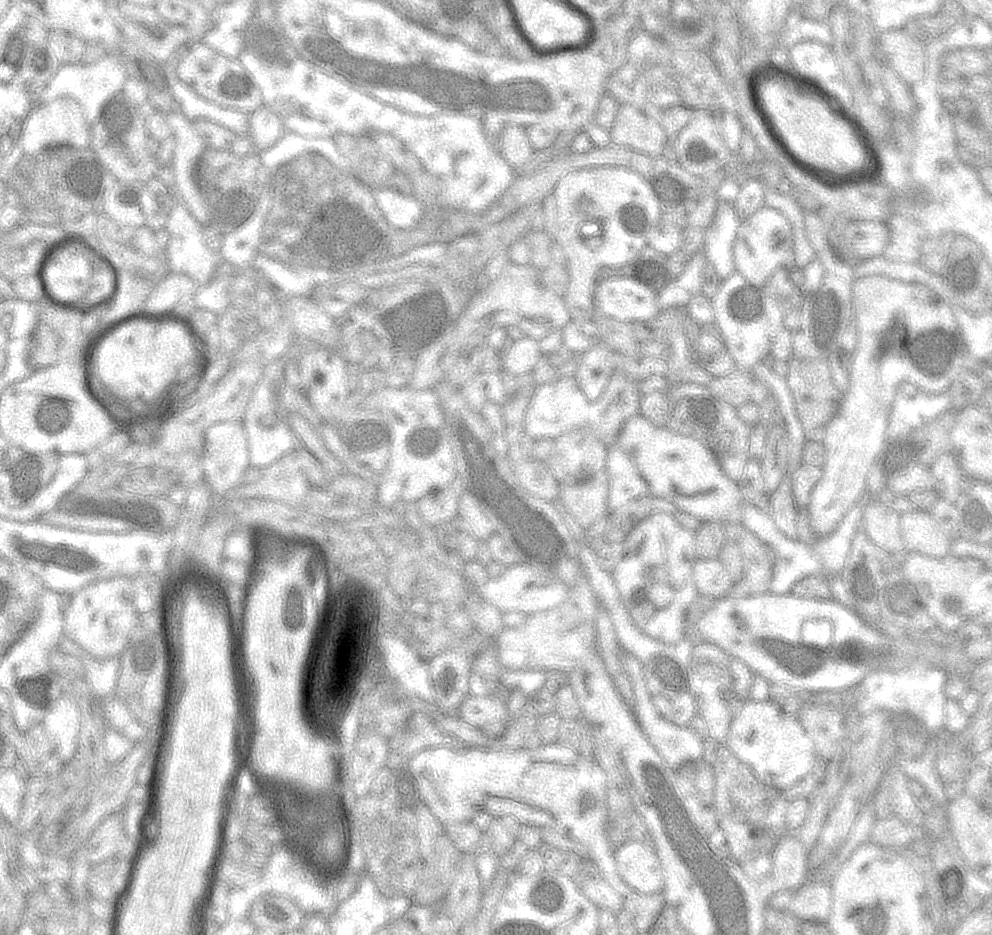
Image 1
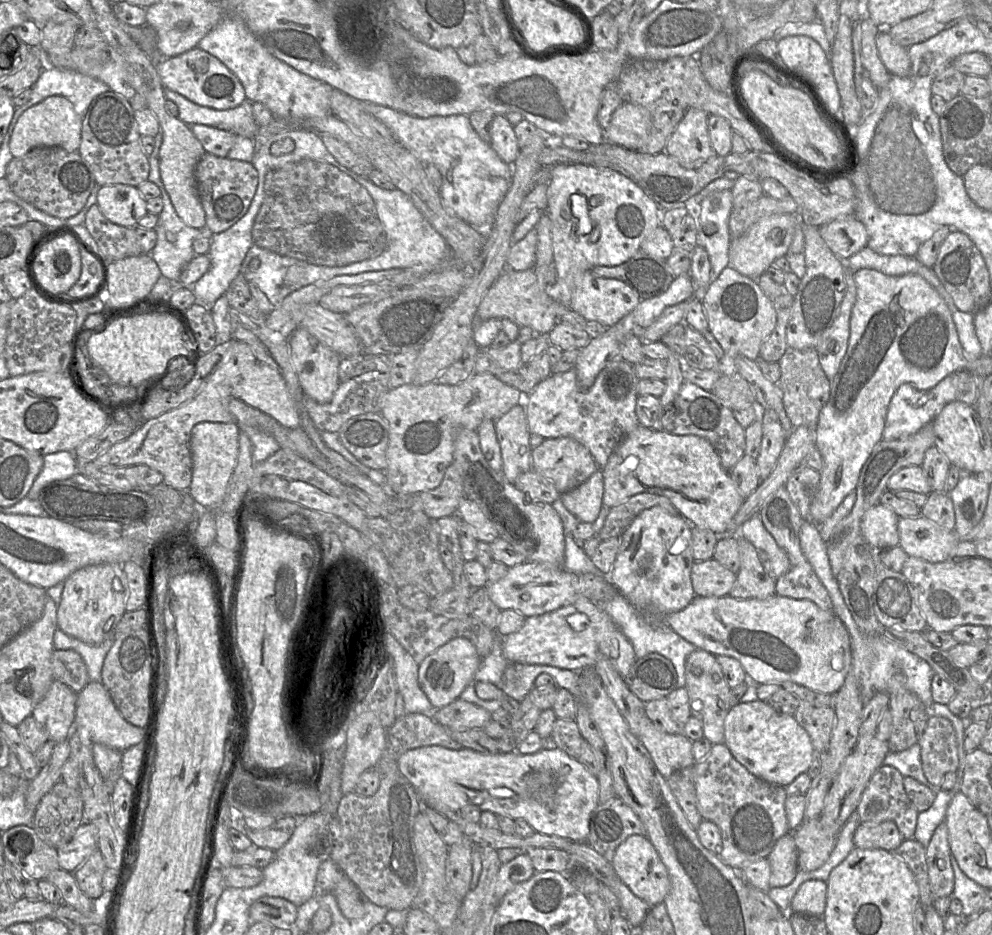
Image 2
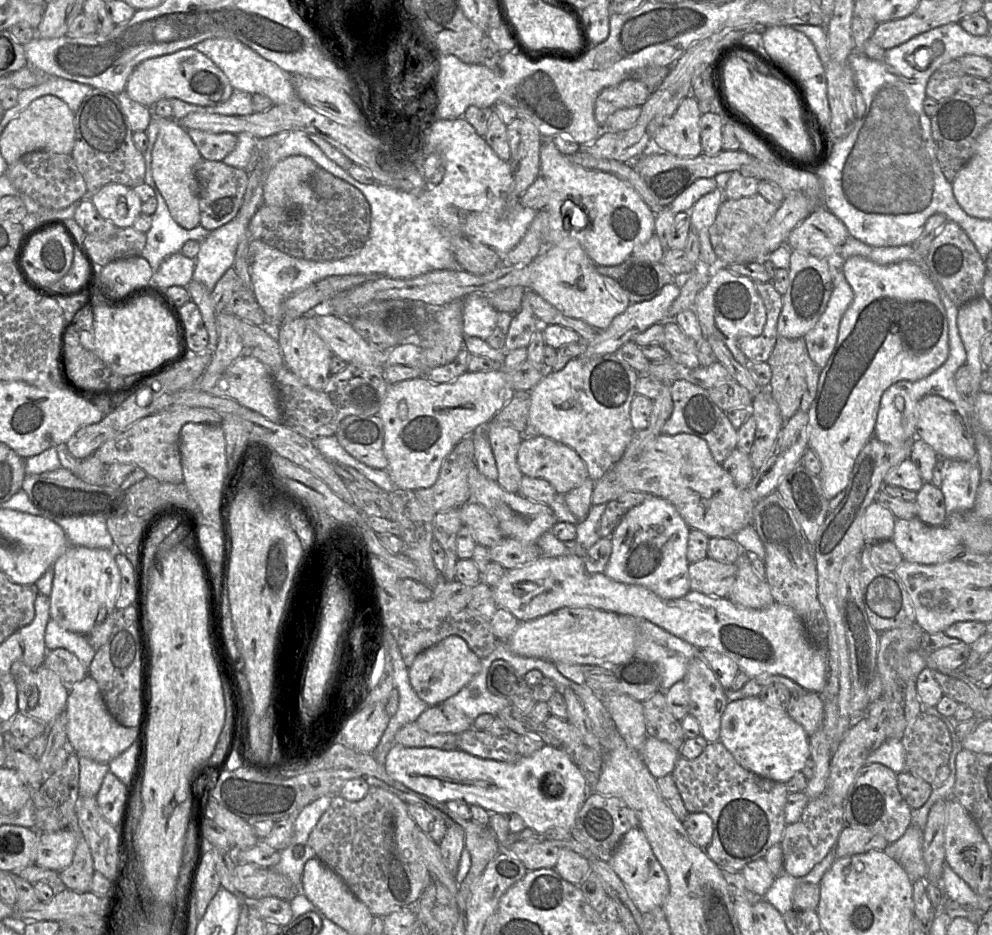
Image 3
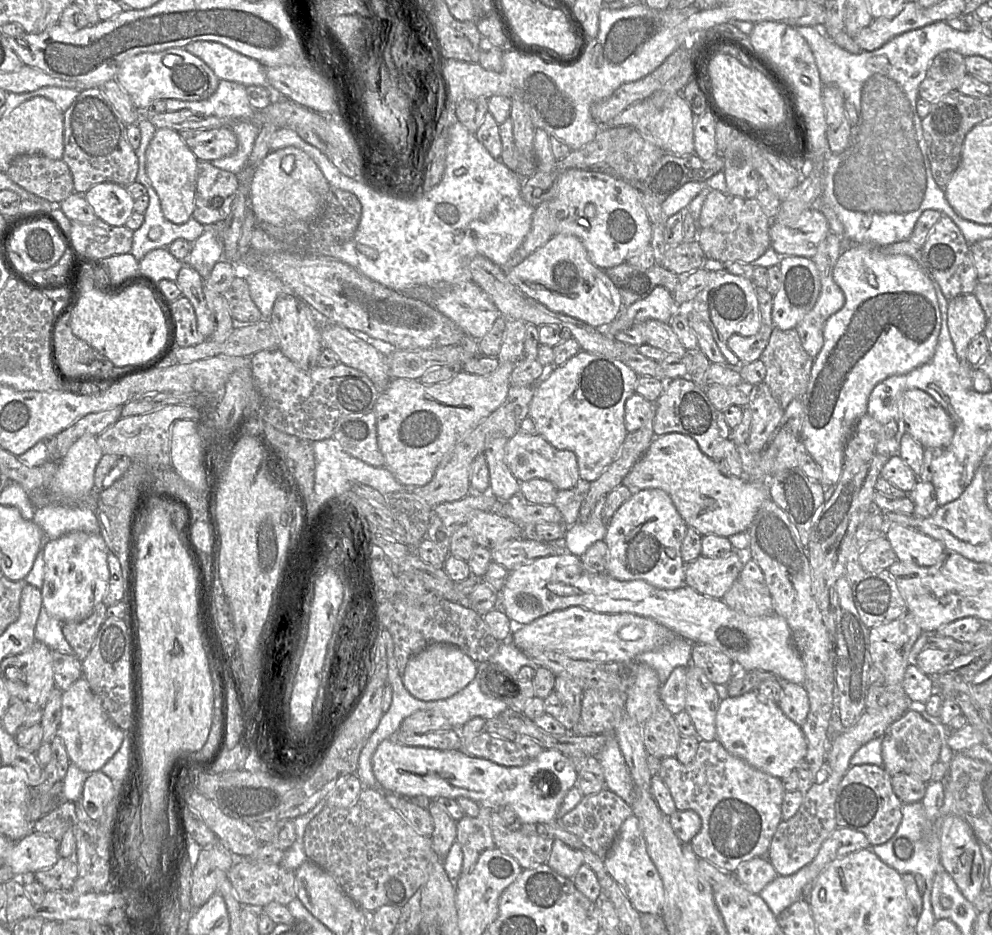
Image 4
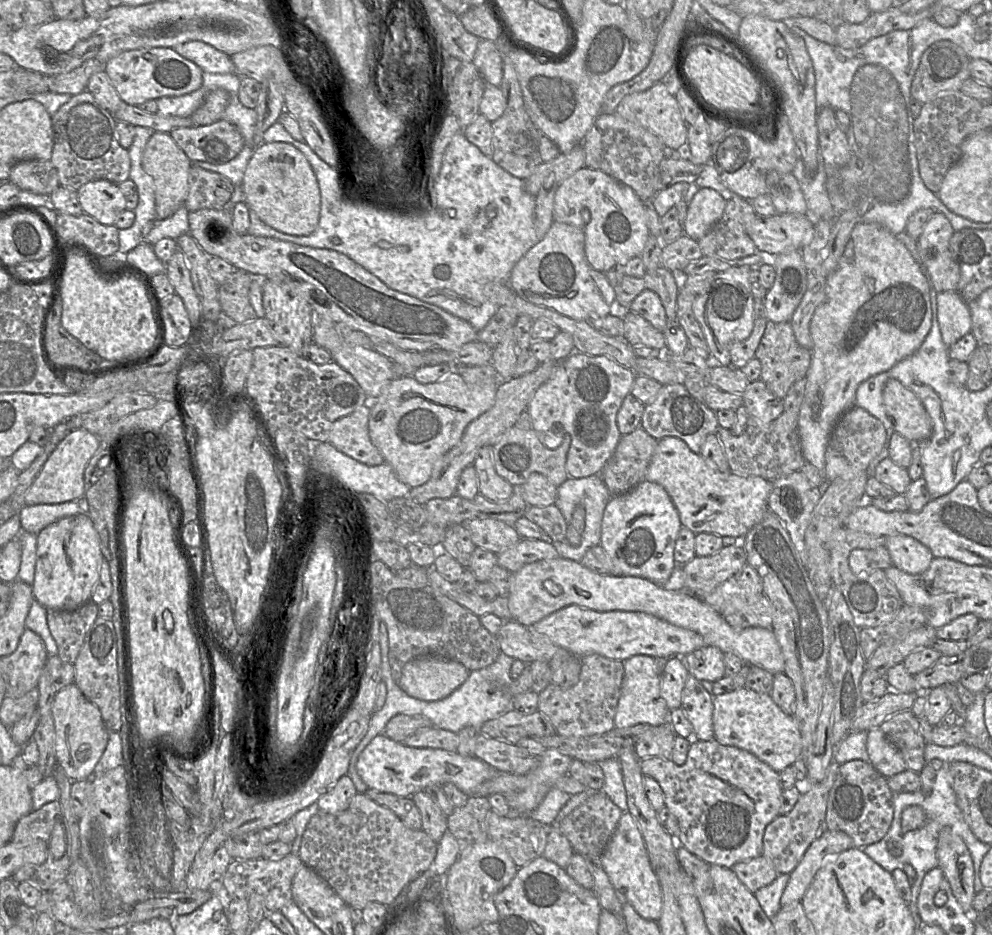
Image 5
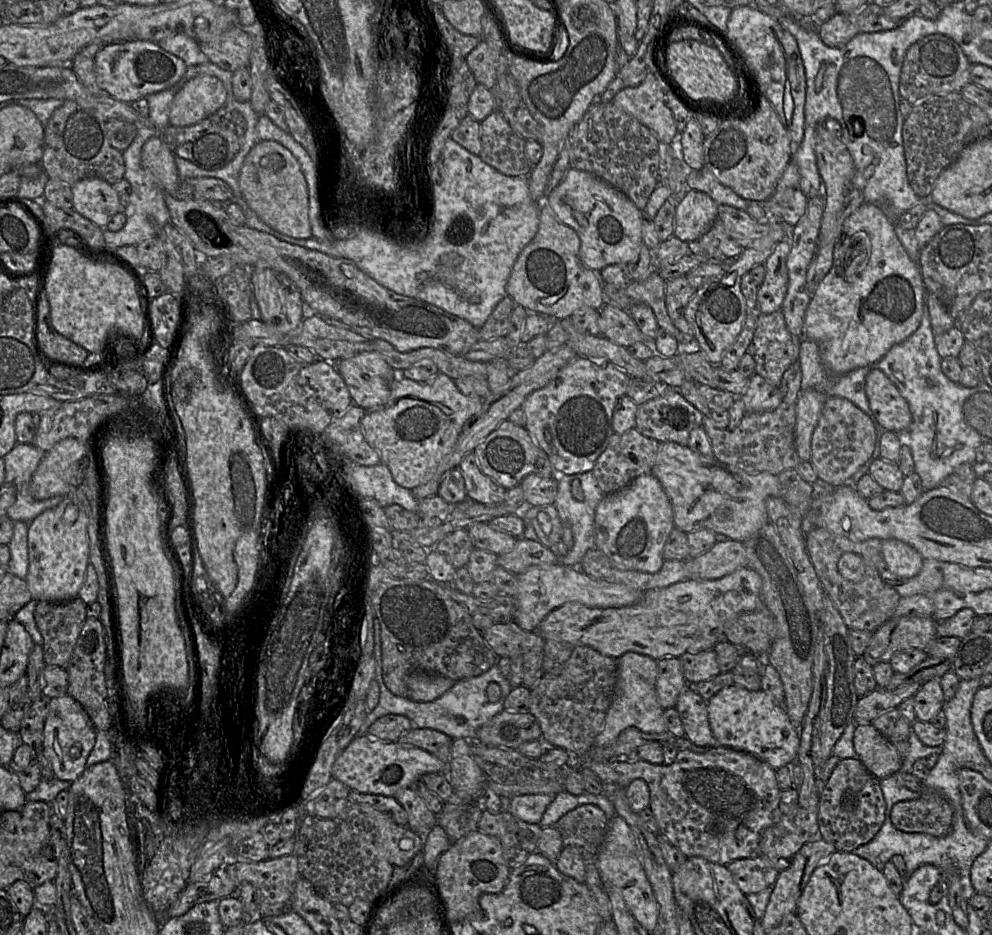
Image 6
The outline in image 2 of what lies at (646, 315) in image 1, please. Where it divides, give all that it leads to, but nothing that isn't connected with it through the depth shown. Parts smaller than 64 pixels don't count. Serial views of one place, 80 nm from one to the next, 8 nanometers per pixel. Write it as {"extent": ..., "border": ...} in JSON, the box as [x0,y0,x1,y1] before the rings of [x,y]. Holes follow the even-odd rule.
{"extent":[569,271,640,327],"border":[[[586,271],[576,276],[576,287],[569,308],[587,322],[595,321],[610,327],[640,302],[636,292],[624,282],[597,277],[591,271]]]}

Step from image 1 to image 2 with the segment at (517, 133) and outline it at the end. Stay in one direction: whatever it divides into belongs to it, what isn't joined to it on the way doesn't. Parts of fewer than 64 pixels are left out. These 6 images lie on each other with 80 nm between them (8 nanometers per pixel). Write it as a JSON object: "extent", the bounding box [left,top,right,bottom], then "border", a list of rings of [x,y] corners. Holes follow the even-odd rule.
{"extent":[489,115,520,166],"border":[[[494,115],[489,144],[505,163],[512,166],[519,154],[520,147],[514,133],[514,126],[504,115]]]}

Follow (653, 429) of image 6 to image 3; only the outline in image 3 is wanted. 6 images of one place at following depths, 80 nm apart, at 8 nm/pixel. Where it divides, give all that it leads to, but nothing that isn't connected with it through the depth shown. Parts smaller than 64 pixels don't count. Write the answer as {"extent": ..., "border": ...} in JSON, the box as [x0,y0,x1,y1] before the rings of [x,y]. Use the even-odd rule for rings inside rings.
{"extent":[661,378,737,465],"border":[[[682,378],[670,384],[673,400],[673,411],[664,424],[661,433],[675,435],[679,433],[692,434],[704,439],[712,453],[713,458],[720,465],[737,448],[737,429],[735,429],[726,416],[712,400],[708,390],[695,385]]]}

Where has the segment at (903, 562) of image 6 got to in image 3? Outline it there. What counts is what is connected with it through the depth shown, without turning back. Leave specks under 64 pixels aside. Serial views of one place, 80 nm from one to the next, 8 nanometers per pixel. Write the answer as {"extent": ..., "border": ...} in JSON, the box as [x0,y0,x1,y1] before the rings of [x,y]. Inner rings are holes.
{"extent":[891,517,963,565],"border":[[[918,517],[896,518],[891,540],[904,560],[924,565],[951,560],[959,545],[963,545],[951,530],[926,524]]]}

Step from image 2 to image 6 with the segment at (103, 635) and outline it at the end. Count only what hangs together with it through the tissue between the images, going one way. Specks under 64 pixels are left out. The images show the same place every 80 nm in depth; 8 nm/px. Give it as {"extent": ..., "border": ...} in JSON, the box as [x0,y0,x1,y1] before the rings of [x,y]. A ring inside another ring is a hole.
{"extent":[25,498,89,602],"border":[[[63,498],[62,501],[56,507],[45,510],[43,513],[41,513],[32,522],[28,524],[29,569],[25,581],[28,585],[33,600],[58,602],[78,597],[79,590],[85,580],[86,569],[89,563],[89,543],[87,529],[88,518],[84,511],[76,504],[76,502],[72,498]]]}

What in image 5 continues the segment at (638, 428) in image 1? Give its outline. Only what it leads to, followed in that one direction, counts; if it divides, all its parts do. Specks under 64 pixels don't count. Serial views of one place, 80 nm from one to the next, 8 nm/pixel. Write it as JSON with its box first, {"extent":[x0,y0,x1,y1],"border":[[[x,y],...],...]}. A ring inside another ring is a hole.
{"extent":[644,437,772,540],"border":[[[665,437],[657,446],[644,479],[662,486],[678,511],[682,527],[694,534],[710,533],[742,540],[768,511],[772,481],[757,476],[720,472],[677,437]]]}

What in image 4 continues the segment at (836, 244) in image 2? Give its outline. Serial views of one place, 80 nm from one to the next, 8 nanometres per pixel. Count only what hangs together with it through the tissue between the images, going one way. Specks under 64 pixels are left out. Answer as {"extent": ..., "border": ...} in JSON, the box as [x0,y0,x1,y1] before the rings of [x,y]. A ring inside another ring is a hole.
{"extent":[770,208,830,259],"border":[[[810,208],[788,221],[771,221],[770,247],[782,256],[795,255],[812,259],[818,245],[830,232],[827,218],[821,210]]]}

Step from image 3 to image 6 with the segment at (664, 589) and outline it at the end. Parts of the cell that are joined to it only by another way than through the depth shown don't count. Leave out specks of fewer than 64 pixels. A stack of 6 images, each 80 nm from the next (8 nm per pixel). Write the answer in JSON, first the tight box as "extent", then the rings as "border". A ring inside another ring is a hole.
{"extent":[595,473,674,573],"border":[[[648,473],[635,478],[621,490],[605,495],[598,504],[595,510],[595,547],[620,569],[656,573],[665,561],[663,548],[674,528],[670,499],[660,482],[651,473]]]}

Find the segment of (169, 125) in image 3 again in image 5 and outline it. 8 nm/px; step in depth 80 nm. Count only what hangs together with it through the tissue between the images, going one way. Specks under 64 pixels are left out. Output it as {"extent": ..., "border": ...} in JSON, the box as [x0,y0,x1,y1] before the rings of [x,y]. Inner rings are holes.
{"extent":[142,132,192,219],"border":[[[154,132],[142,156],[143,169],[154,185],[155,208],[160,219],[172,216],[184,206],[188,194],[188,176],[192,161],[167,132]]]}

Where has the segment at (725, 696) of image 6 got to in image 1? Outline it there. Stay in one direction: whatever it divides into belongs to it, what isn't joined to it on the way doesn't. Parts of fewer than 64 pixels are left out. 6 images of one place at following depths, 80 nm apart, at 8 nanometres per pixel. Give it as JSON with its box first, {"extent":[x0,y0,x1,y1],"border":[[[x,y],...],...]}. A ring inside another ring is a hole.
{"extent":[724,702,817,790],"border":[[[748,702],[731,720],[724,740],[734,756],[764,783],[785,790],[809,774],[817,754],[808,734],[795,718],[780,715],[769,702]]]}

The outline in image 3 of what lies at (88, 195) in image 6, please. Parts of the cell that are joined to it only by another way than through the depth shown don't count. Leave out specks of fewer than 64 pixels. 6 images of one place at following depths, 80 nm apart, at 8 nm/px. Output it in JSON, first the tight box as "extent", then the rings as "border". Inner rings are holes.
{"extent":[90,184,142,228],"border":[[[107,184],[97,190],[90,201],[99,215],[120,228],[132,227],[141,215],[142,201],[134,190],[121,184]]]}

